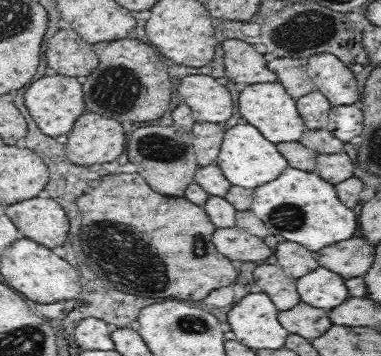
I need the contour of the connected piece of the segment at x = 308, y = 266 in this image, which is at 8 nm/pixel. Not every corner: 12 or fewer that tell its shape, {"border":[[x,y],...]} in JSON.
{"border":[[278,243],[274,257],[296,279],[318,267],[306,247]]}

